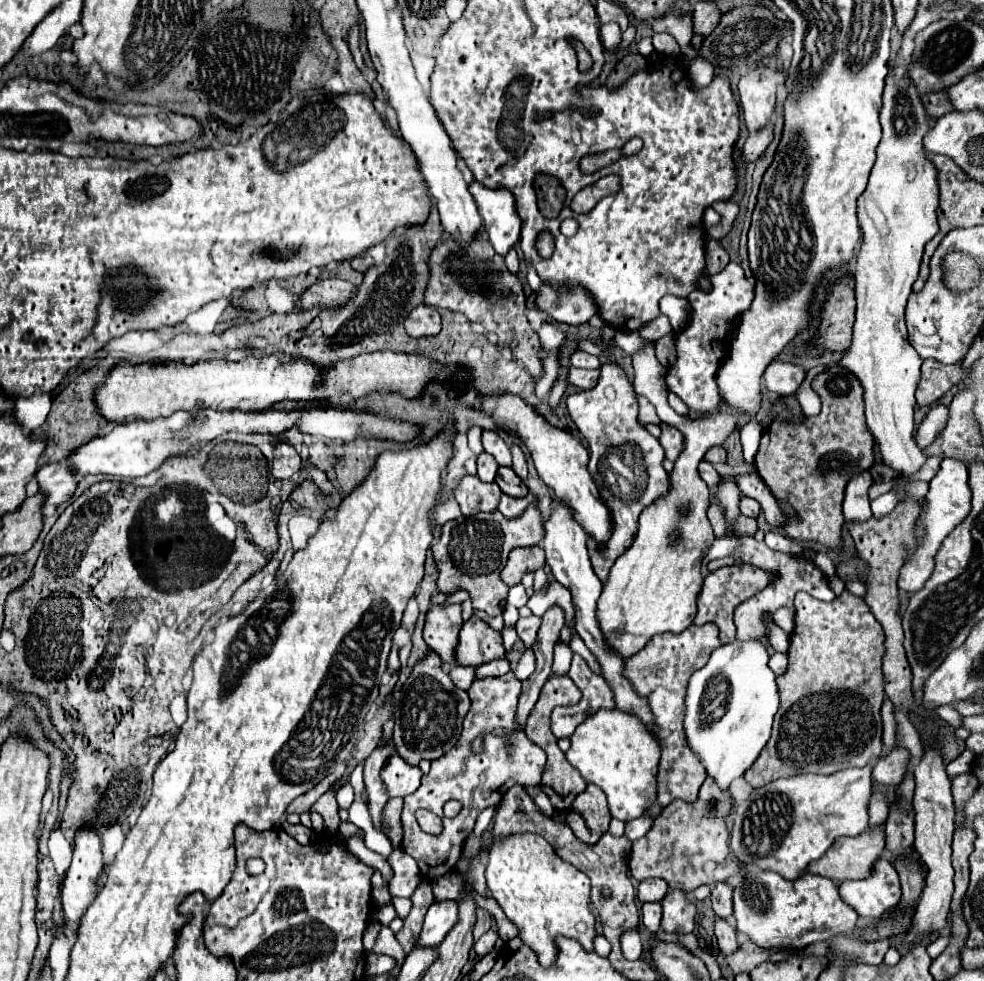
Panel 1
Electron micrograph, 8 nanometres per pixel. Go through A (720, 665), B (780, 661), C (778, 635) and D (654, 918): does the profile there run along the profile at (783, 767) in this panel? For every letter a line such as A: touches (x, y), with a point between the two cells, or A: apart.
A: touches (771, 727)
B: touches (786, 666)
C: touches (789, 643)
D: apart

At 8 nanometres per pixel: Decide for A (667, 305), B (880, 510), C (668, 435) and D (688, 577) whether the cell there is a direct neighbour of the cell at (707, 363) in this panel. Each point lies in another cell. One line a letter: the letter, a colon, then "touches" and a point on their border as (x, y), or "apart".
A: touches (689, 317)
B: apart
C: apart
D: touches (708, 412)

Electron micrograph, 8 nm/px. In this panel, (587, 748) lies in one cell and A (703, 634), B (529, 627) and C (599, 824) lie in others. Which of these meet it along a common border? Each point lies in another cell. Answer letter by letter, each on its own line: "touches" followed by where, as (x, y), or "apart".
A: touches (658, 764)
B: apart
C: touches (605, 796)

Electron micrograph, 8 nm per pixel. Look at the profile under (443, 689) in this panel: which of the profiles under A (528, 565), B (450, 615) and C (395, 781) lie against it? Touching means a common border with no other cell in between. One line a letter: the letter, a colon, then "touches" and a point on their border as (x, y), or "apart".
A: apart
B: touches (437, 653)
C: touches (406, 760)

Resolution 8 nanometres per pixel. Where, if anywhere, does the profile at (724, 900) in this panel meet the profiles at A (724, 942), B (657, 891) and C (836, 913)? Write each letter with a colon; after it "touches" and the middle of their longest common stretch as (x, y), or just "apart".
A: touches (724, 918)
B: apart
C: touches (732, 903)

